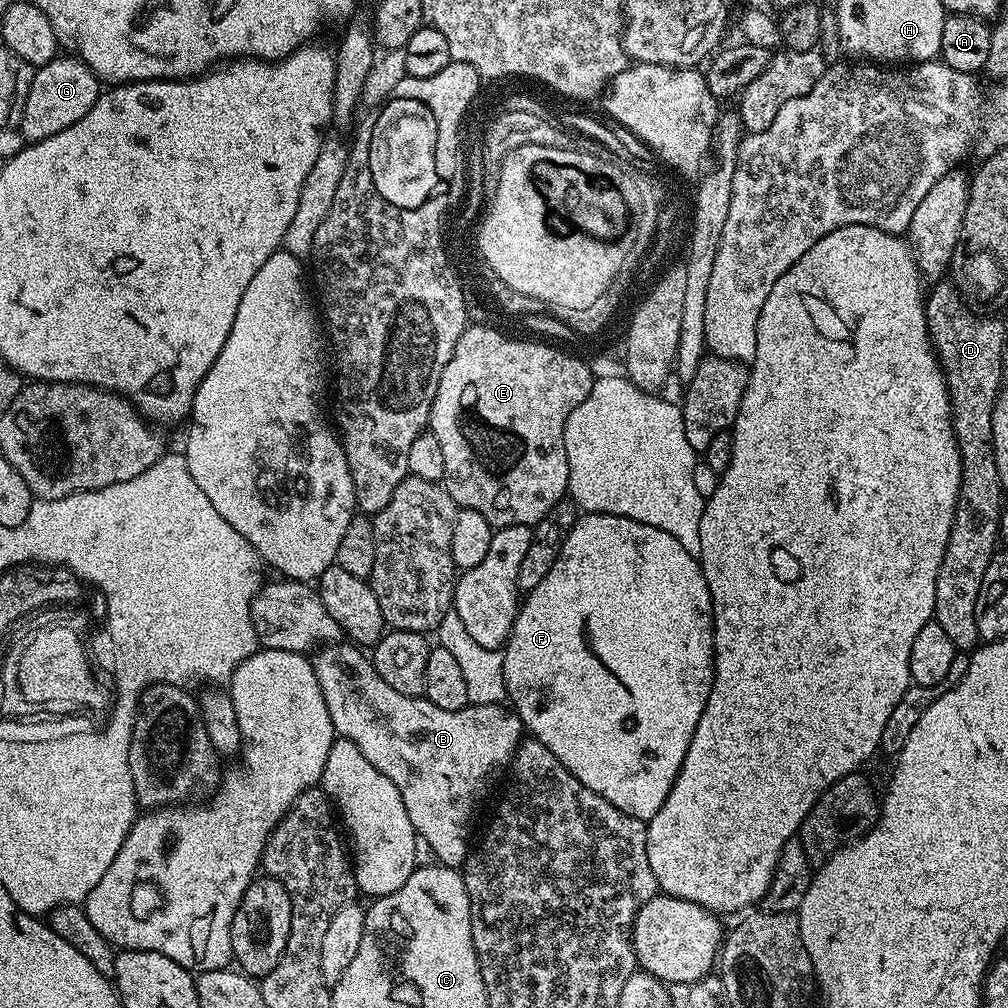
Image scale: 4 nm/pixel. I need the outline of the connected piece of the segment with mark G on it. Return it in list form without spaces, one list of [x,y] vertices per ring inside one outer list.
[[[58,54],[50,62],[35,69],[30,82],[30,94],[26,94],[26,110],[22,110],[22,122],[19,133],[25,141],[35,142],[45,140],[62,130],[66,126],[74,126],[94,106],[102,91],[102,82],[80,61],[75,54]]]

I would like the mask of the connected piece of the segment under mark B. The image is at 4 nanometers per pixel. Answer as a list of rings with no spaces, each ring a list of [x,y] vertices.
[[[351,642],[326,644],[317,652],[320,653],[314,656],[314,667],[318,686],[322,686],[322,698],[326,698],[326,710],[330,710],[337,737],[354,742],[362,755],[398,786],[417,836],[430,842],[430,850],[443,867],[459,869],[468,859],[468,823],[476,812],[476,803],[487,790],[488,779],[511,765],[512,755],[521,742],[519,716],[504,704],[469,704],[462,710],[442,710],[442,706],[434,706],[423,696],[398,694],[394,686],[382,682],[371,659]]]

